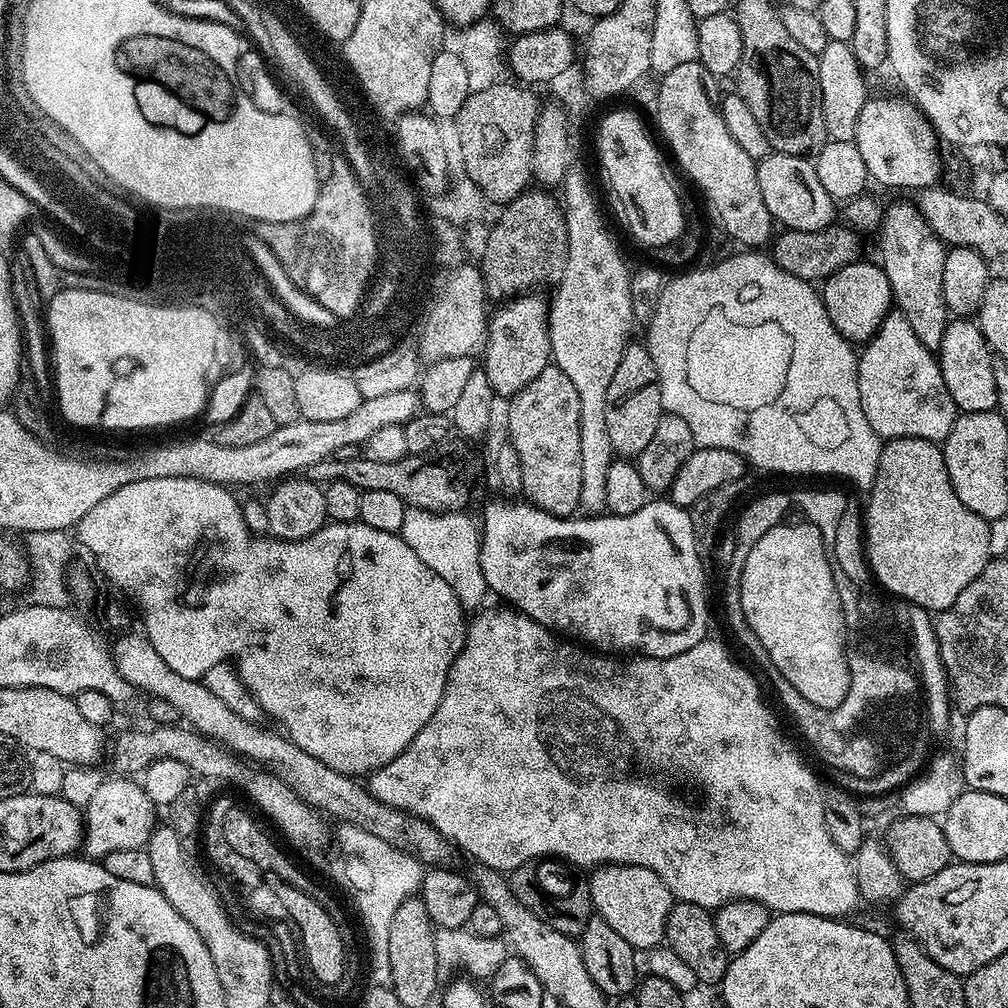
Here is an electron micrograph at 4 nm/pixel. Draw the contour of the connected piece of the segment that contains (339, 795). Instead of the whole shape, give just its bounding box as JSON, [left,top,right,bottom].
[110,636,450,866]

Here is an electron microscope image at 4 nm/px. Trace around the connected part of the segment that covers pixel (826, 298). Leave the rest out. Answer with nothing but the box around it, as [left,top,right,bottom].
[822,258,894,342]

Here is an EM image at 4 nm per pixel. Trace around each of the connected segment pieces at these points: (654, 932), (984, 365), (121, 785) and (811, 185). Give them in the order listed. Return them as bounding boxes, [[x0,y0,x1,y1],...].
[[587,864,674,950],[938,318,998,412],[82,774,158,858],[756,151,838,230]]

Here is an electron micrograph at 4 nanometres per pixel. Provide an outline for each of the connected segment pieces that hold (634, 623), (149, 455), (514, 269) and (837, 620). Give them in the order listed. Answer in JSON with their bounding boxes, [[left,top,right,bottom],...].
[[480,498,708,658],[128,388,422,488],[478,190,568,302],[740,522,851,708]]

